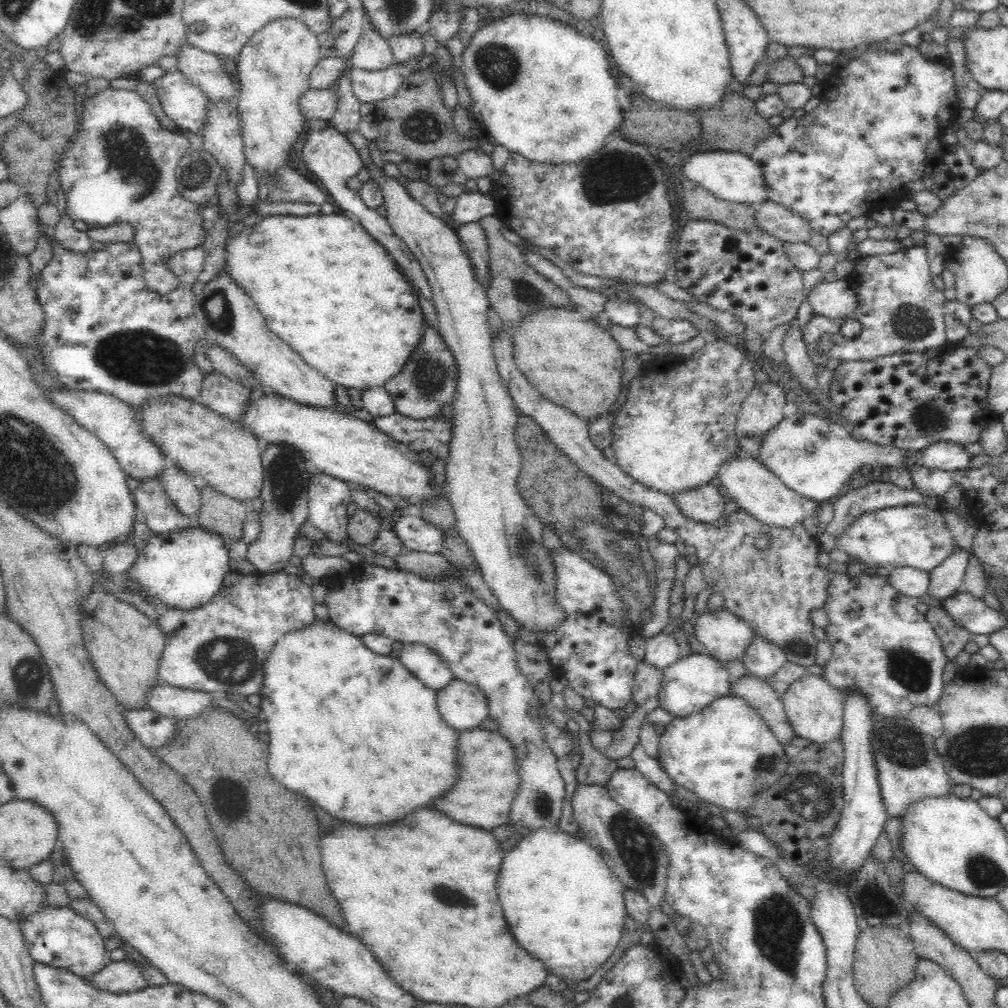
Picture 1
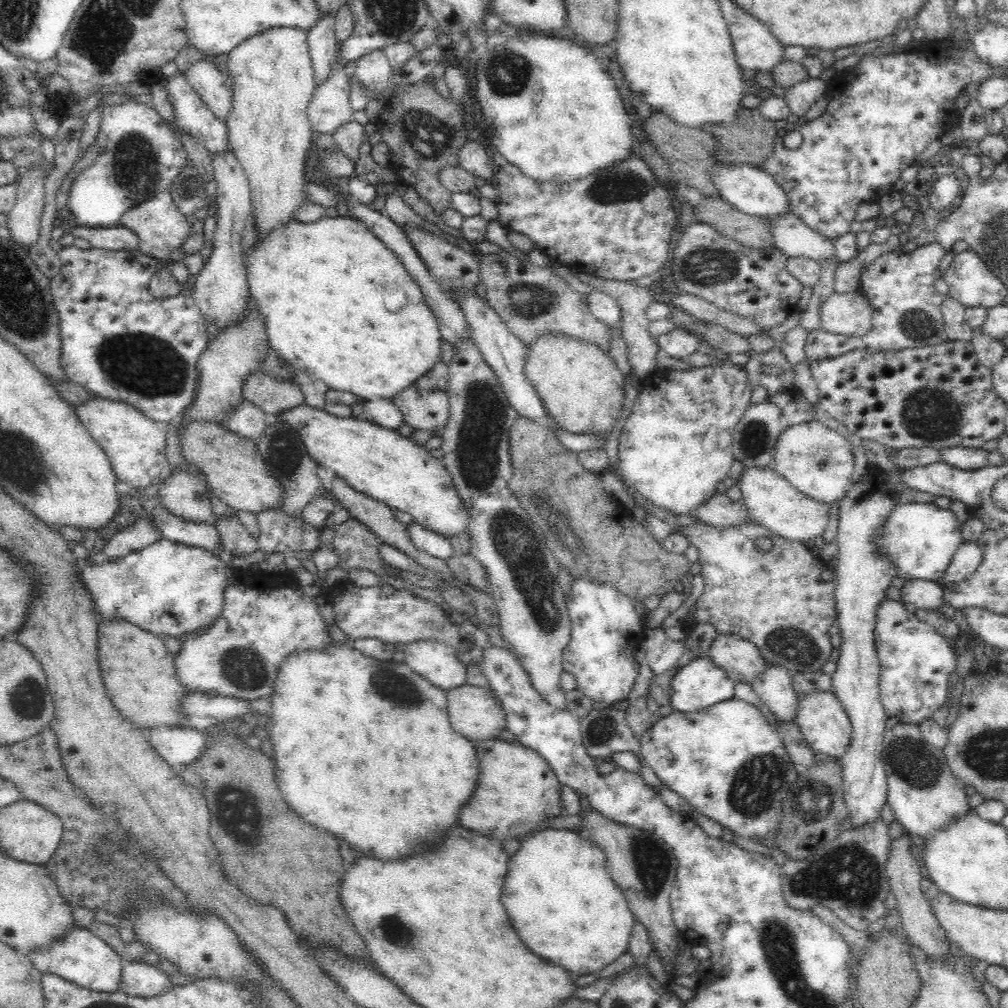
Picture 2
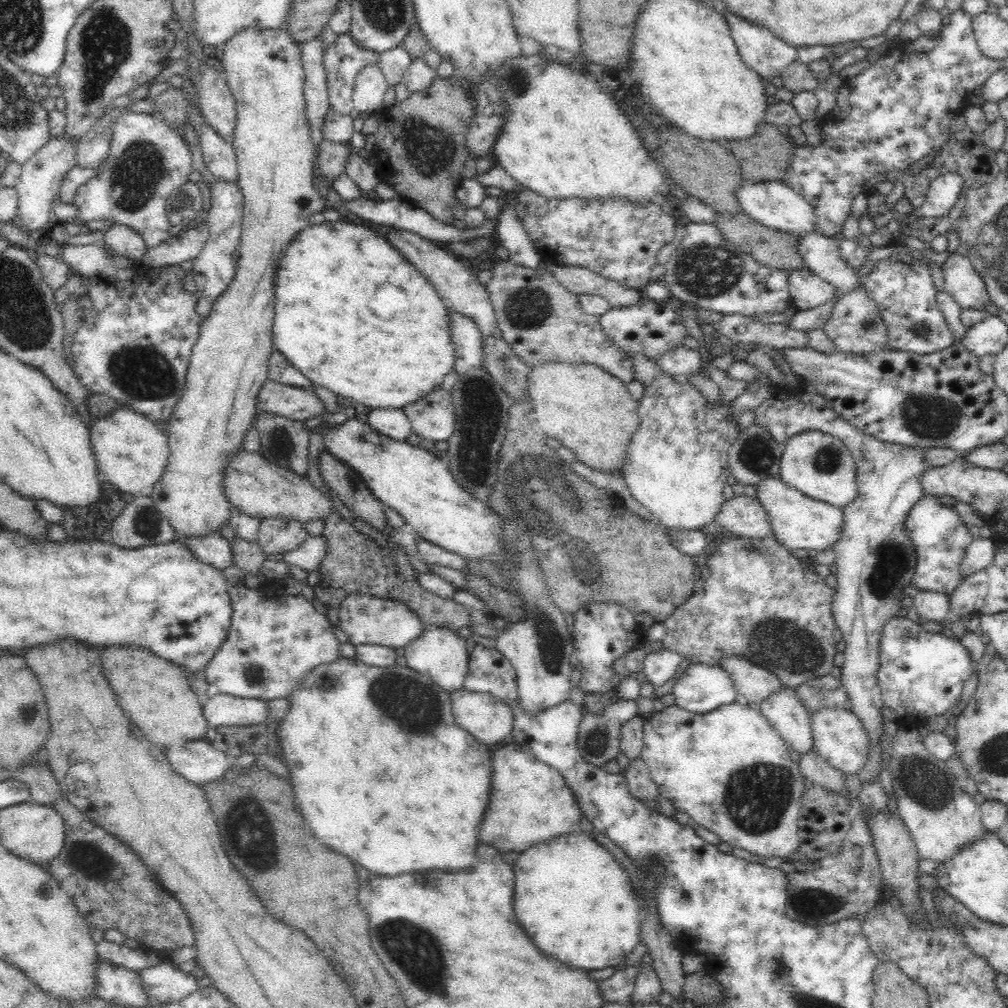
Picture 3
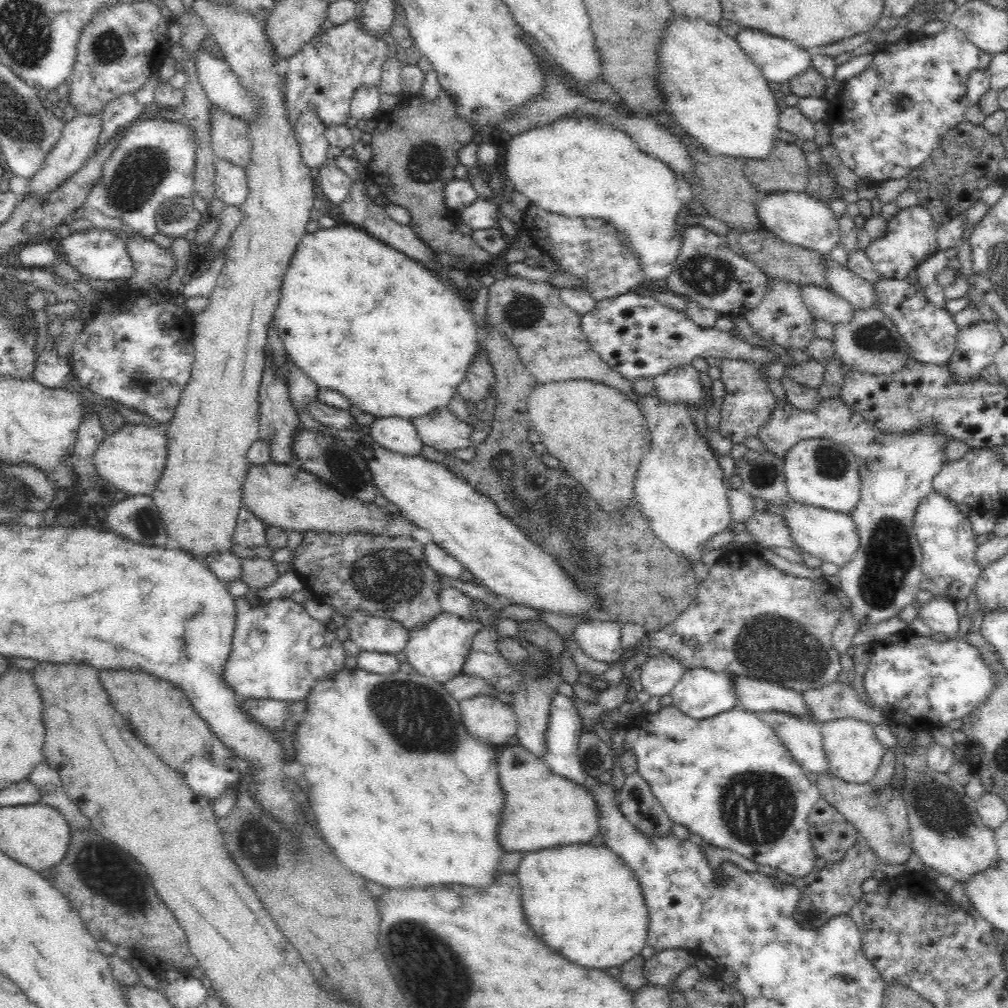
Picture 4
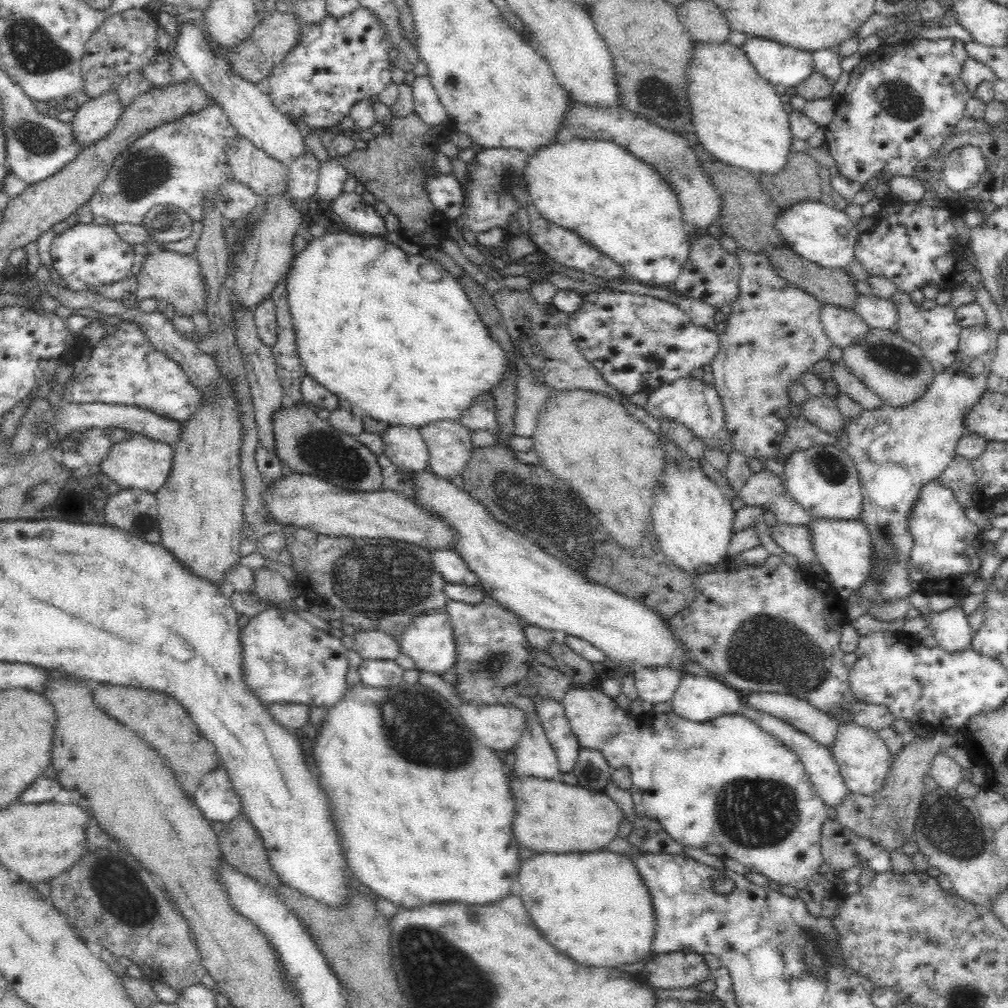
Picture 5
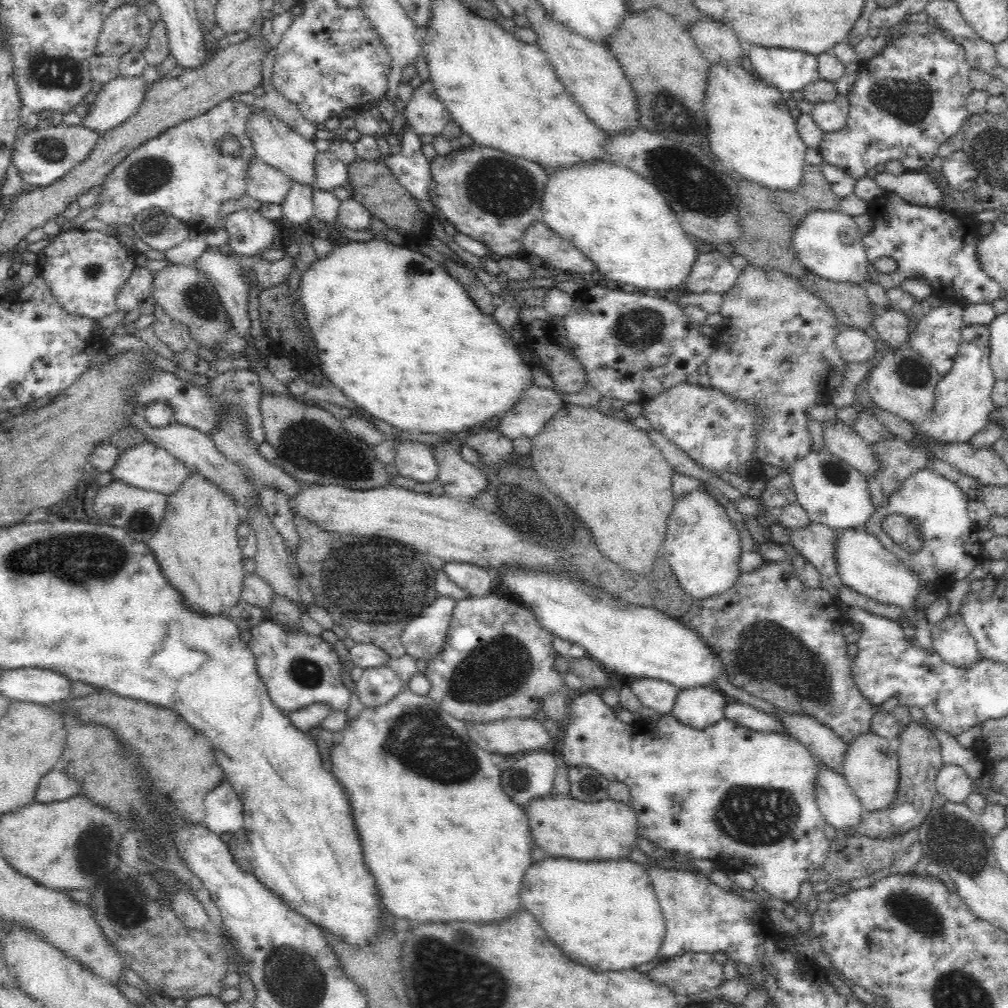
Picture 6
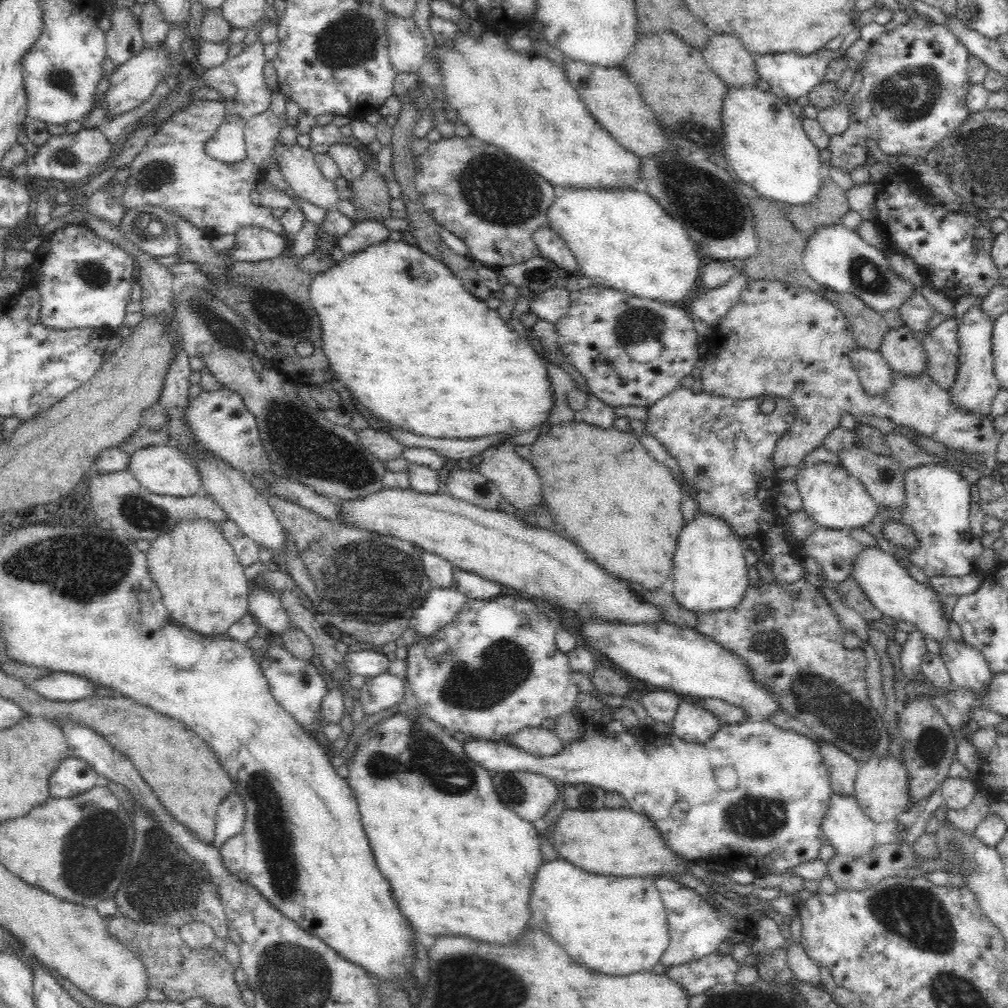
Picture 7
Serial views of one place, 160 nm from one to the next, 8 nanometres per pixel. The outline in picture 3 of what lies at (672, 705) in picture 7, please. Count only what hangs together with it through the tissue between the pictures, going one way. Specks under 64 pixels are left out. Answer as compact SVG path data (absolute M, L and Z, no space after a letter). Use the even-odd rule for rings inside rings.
M662 647L644 657L640 677L653 688L662 686L676 676L681 662L682 657L678 653Z

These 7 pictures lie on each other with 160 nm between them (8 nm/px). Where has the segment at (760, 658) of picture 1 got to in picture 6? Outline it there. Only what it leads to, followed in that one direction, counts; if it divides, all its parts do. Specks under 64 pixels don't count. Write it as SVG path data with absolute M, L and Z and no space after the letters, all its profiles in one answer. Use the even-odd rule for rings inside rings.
M731 700L724 704L724 718L760 732L785 732L785 728L780 725L778 719L774 719L770 714L766 714L747 703L739 703ZM820 766L815 780L817 804L824 821L836 831L848 831L848 835L858 835L864 809L859 798L853 794L846 778L838 772Z

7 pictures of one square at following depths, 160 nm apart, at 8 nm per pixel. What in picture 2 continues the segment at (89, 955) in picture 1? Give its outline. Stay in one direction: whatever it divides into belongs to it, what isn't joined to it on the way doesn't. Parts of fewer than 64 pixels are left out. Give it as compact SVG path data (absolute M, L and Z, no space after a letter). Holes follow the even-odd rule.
M74 927L63 939L49 947L27 954L34 966L42 973L61 976L64 980L96 992L113 993L120 991L123 960L120 955L102 939L96 938L90 929Z

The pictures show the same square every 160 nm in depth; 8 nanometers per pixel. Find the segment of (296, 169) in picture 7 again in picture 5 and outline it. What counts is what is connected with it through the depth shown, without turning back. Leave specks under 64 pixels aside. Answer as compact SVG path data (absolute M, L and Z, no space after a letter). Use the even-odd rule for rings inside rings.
M194 19L177 22L176 57L190 70L194 79L204 92L226 113L236 127L240 137L250 140L254 147L283 164L296 160L306 151L306 138L298 131L293 121L278 110L262 84L250 83L237 76L225 57L218 57L204 37L204 27Z

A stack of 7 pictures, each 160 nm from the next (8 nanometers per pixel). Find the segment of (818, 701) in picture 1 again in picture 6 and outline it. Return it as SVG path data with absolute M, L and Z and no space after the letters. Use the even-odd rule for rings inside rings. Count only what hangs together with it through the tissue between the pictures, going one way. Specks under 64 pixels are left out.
M866 733L852 741L846 749L846 760L841 774L846 778L853 794L859 798L866 812L889 810L898 794L900 766L898 752L890 748L890 742L878 734Z

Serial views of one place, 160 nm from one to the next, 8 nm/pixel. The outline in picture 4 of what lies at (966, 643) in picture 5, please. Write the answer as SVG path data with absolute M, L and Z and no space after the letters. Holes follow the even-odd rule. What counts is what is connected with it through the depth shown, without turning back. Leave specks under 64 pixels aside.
M941 598L933 599L923 605L917 604L919 617L933 633L944 634L948 639L958 639L960 616L956 613L955 601Z

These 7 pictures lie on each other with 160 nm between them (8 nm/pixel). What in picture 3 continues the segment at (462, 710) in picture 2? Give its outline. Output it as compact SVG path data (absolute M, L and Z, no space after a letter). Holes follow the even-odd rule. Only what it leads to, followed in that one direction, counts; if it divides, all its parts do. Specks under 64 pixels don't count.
M460 689L451 692L456 724L470 733L476 741L496 744L512 732L512 709L494 696Z

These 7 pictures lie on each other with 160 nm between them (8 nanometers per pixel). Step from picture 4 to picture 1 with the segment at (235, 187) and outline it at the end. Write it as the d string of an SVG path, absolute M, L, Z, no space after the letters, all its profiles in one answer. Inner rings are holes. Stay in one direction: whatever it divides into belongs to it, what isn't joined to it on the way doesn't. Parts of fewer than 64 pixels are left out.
M179 70L166 72L153 85L163 111L174 121L177 131L201 136L209 107L207 96Z

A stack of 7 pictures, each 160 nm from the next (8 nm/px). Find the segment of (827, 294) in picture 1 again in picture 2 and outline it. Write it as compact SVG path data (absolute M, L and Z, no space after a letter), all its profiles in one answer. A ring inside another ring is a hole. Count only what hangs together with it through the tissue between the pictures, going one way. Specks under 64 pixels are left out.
M862 292L832 294L823 306L822 330L824 334L864 338L872 332L872 308Z

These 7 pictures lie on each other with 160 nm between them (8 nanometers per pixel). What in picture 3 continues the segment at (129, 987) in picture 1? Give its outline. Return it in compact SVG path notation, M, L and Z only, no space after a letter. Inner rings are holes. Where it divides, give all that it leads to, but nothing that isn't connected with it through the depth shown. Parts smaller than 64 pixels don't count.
M169 959L142 969L139 975L149 999L159 1004L179 1003L200 988L194 974L184 973Z

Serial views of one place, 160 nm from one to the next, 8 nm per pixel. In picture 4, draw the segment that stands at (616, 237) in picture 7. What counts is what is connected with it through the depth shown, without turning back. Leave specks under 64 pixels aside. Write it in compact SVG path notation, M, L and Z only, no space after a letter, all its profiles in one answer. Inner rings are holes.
M562 117L561 119L555 120L549 125L533 128L526 132L513 135L510 138L508 144L506 144L506 174L512 182L515 190L528 198L530 203L534 203L536 206L544 209L545 211L552 212L554 214L562 215L564 217L580 217L582 219L598 219L602 223L608 223L610 227L614 227L614 231L620 235L620 239L626 243L626 247L630 247L634 251L634 255L639 258L638 262L641 269L643 270L646 282L663 282L674 272L676 268L677 258L681 251L681 234L682 226L678 224L677 218L683 204L678 199L676 192L678 192L678 185L676 185L676 173L670 170L668 165L664 162L655 159L653 156L647 155L645 152L640 151L634 145L634 141L630 139L630 136L626 133L616 129L612 125L604 123L604 121L594 121L594 119L588 119L588 117Z

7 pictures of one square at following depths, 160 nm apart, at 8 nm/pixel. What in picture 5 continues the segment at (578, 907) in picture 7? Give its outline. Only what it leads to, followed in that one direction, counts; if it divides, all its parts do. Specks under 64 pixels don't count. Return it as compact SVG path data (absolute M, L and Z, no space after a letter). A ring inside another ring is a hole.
M606 849L592 852L569 852L560 854L536 853L534 856L520 862L517 881L522 887L522 892L520 892L519 897L523 900L523 905L526 907L528 914L530 914L530 918L534 920L536 928L542 932L542 936L544 936L552 946L556 946L560 952L568 954L572 960L576 960L576 962L580 962L580 964L588 964L588 966L598 968L622 968L627 964L632 964L632 962L640 962L646 954L650 954L650 946L653 946L656 926L654 907L649 889L644 885L642 876L640 876L639 870L630 857Z

